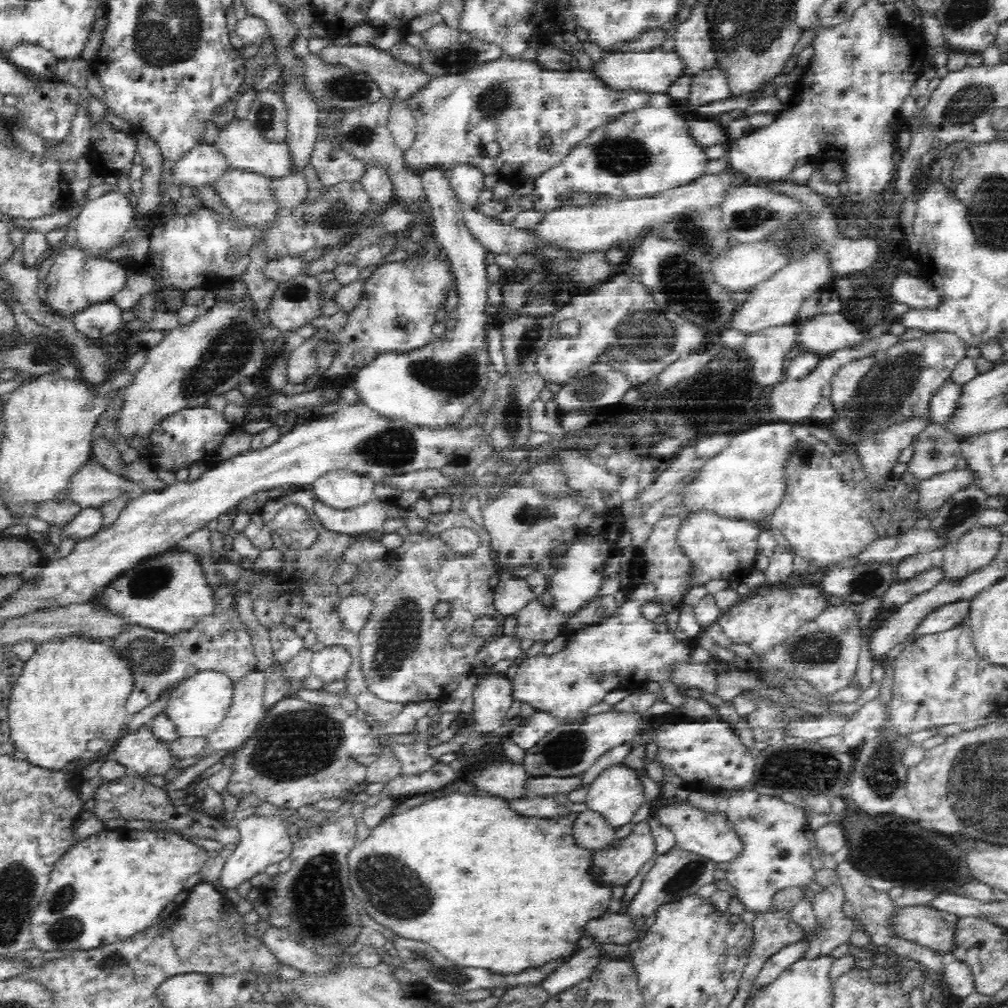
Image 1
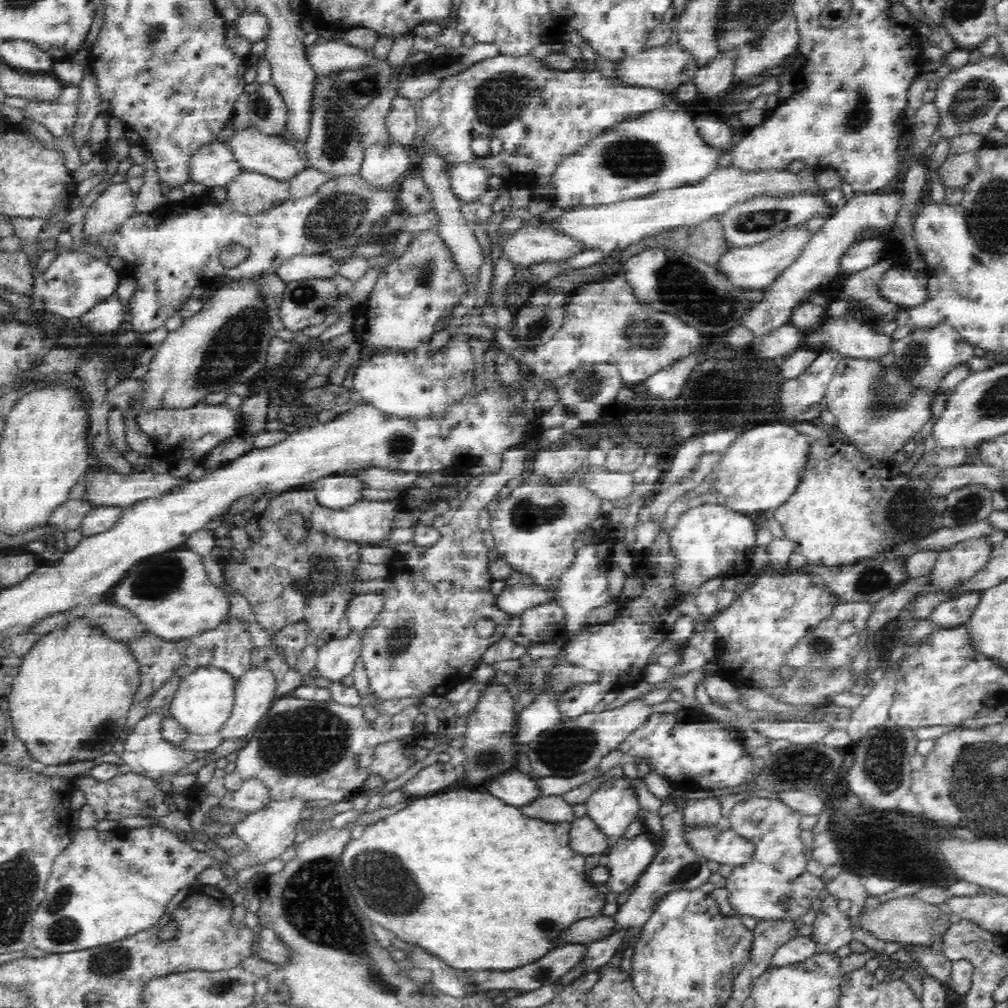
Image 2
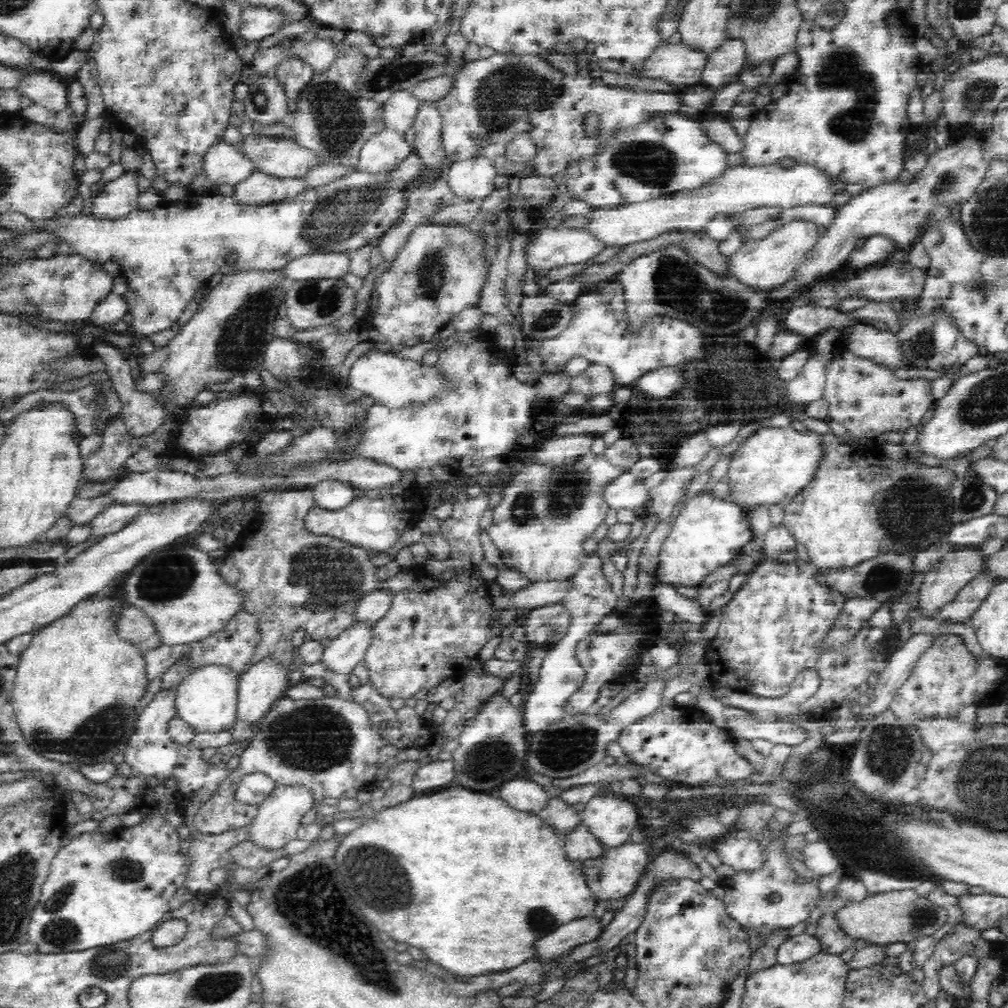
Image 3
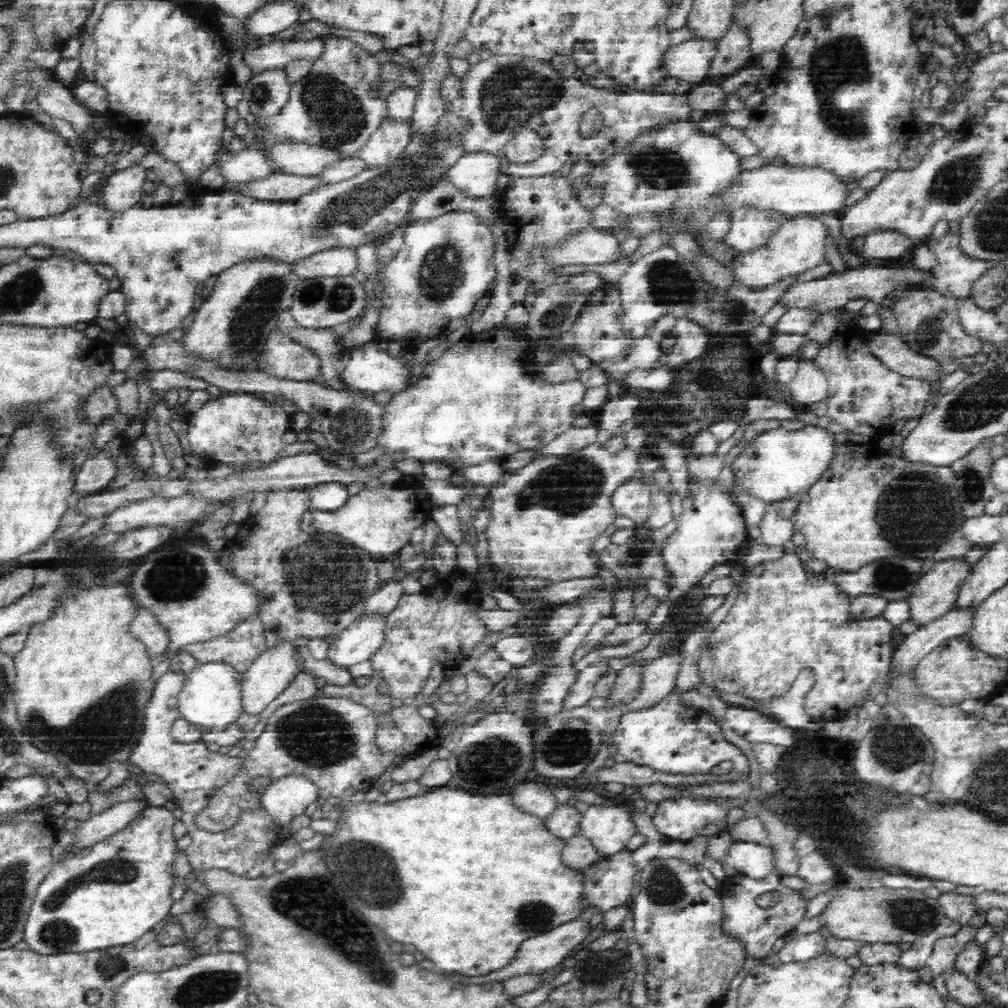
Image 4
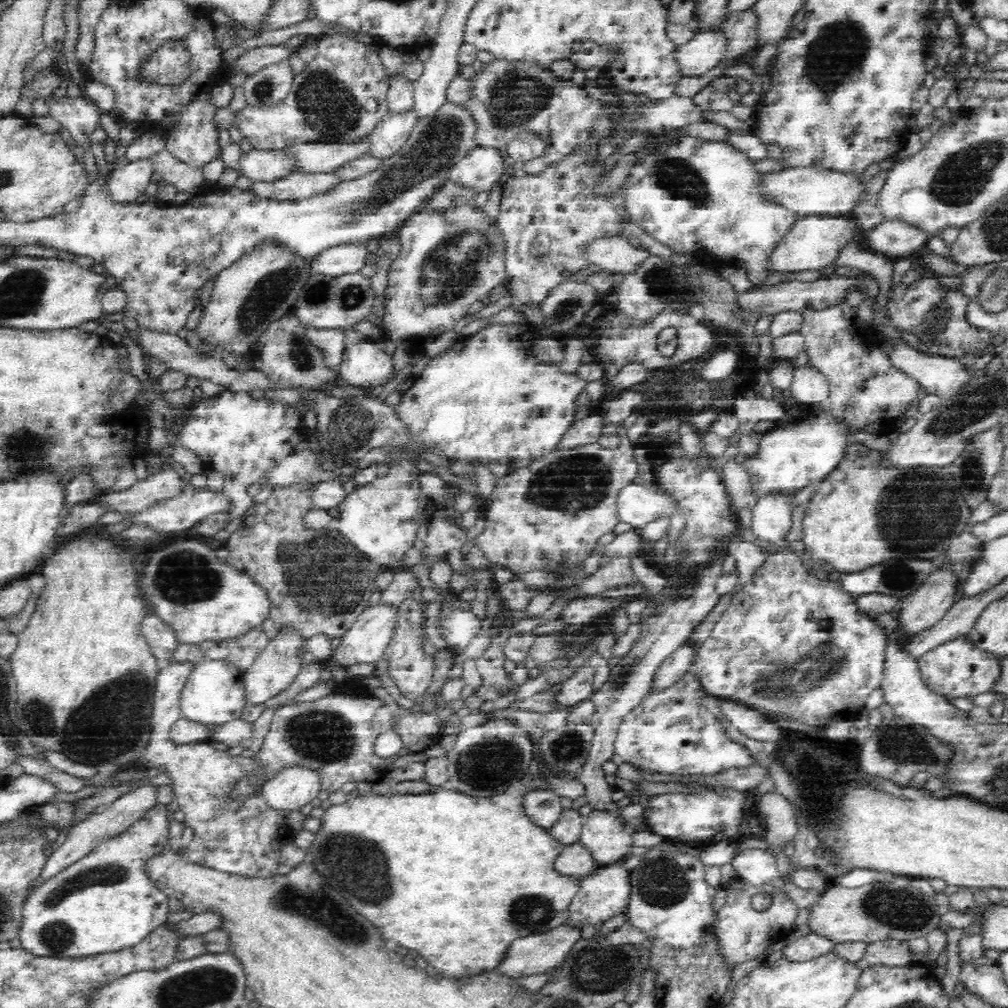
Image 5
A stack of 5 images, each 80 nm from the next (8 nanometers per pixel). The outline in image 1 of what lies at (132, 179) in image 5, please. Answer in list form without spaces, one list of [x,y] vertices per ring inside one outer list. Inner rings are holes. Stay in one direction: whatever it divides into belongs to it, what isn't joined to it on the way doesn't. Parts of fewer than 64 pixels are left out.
[[[117,188],[104,192],[98,198],[92,198],[92,200],[86,201],[76,220],[78,247],[84,248],[84,250],[94,256],[97,256],[99,252],[109,250],[118,242],[118,238],[128,228],[130,220],[133,219],[135,214],[136,212],[132,209],[132,204],[130,204],[130,198],[122,190],[118,190]]]

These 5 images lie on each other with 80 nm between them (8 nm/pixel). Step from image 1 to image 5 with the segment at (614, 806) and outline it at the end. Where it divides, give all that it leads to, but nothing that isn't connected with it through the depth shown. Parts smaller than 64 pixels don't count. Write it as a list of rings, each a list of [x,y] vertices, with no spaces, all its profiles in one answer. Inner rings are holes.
[[[608,812],[589,814],[582,825],[579,842],[590,852],[590,857],[600,868],[612,867],[622,862],[630,855],[633,846],[632,835],[625,830],[624,822],[620,818],[609,815]]]

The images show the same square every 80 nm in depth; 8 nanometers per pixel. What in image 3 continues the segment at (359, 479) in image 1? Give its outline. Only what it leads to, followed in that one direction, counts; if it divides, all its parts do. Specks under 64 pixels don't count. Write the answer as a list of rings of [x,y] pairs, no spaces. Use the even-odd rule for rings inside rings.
[[[323,480],[310,489],[314,506],[327,511],[342,508],[355,496],[351,485],[337,480]]]

